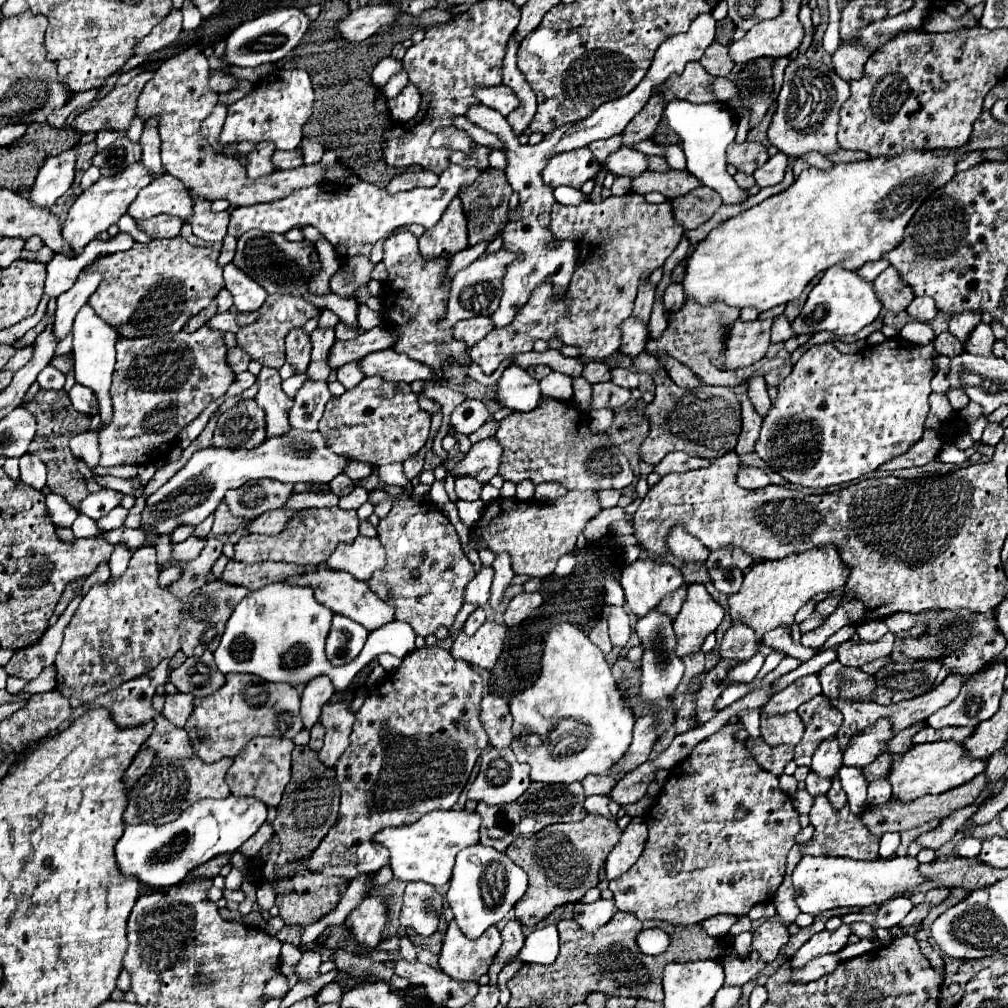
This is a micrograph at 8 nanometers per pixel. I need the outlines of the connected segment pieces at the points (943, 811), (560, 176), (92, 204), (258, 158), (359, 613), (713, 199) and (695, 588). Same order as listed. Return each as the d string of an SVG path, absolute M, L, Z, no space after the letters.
M978 774L972 782L962 784L962 788L958 786L958 788L952 788L952 790L948 790L948 792L944 792L944 794L938 794L938 796L922 796L922 798L912 800L912 802L894 802L894 800L892 800L892 802L886 802L886 804L882 804L882 806L868 808L868 810L864 810L862 820L864 820L864 824L868 826L868 830L870 830L872 834L876 834L876 836L884 834L884 832L910 830L910 828L916 828L916 826L920 826L920 824L924 824L924 822L934 820L934 818L942 820L942 818L950 816L952 812L956 812L956 810L960 810L960 808L964 808L964 806L974 804L978 792L982 792L982 784L986 784L986 774Z
M576 148L550 158L548 166L542 172L542 178L552 188L570 186L580 190L584 182L596 178L600 168L600 162L588 148Z
M142 162L132 164L130 168L118 172L118 176L100 176L100 180L86 188L78 200L72 204L68 218L64 222L64 240L74 248L76 254L80 254L84 250L84 246L96 238L96 234L108 230L112 224L118 222L118 218L122 214L126 214L126 208L132 204L132 200L136 198L136 194L148 186L154 180L154 176L150 176L150 172L146 172L146 168L142 168Z
M260 142L258 148L254 148L250 152L250 164L246 166L246 172L248 172L248 178L256 180L256 178L262 178L262 176L268 176L272 172L276 172L270 156L274 154L274 144L270 142Z
M320 564L316 572L310 574L302 574L302 576L294 576L288 578L290 584L298 584L298 586L310 586L314 590L314 596L320 604L328 606L332 612L348 616L352 620L356 620L358 624L362 624L368 632L374 632L378 628L382 628L384 624L394 620L394 606L386 604L384 600L380 600L366 582L358 582L354 576L350 576L348 572L340 572L340 570L332 570L326 564Z
M700 186L684 196L676 196L670 200L672 204L672 212L676 222L686 228L698 228L700 224L704 224L706 220L712 218L712 214L722 206L722 200L718 196L718 192Z
M690 584L688 598L682 604L680 614L674 620L674 632L678 636L678 656L700 652L702 642L712 634L724 618L724 608L708 594L704 584Z

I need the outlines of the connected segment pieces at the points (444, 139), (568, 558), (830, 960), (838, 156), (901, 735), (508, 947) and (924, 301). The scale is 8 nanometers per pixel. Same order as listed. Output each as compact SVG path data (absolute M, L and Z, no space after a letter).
M440 128L432 138L430 138L432 146L450 146L454 150L462 150L462 152L470 152L472 150L472 138L468 136L468 132L458 130L458 128Z
M564 554L564 556L558 560L556 574L558 574L558 576L568 576L572 570L574 570L574 556L572 556L572 554Z
M826 954L822 958L810 960L810 964L806 964L804 968L792 968L792 980L798 984L806 984L822 978L824 974L830 974L836 966L838 966L836 954Z
M840 150L832 156L832 162L852 162L852 160L862 160L866 158L866 152L856 152L856 150Z
M912 724L912 728L906 728L906 730L898 732L898 734L890 740L890 744L888 744L890 752L892 752L892 754L904 754L904 752L908 752L908 750L914 746L912 736L920 730L920 726L922 726L922 724Z
M510 920L506 922L504 930L502 930L502 948L496 954L493 964L490 966L488 975L490 976L490 985L496 985L498 974L505 964L510 960L514 960L524 944L524 934L522 934L522 924L518 920Z
M922 296L922 298L914 298L912 304L906 308L906 312L914 318L914 320L920 320L920 322L930 322L938 308L934 304L934 300L930 296Z

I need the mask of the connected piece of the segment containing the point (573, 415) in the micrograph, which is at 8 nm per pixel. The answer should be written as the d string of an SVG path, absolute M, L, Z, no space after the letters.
M542 398L532 412L506 416L494 434L504 450L498 474L512 484L524 480L534 484L558 482L566 490L624 490L630 486L634 474L626 456L610 442L608 432L592 432L590 424L578 418L578 412L580 408L568 402Z

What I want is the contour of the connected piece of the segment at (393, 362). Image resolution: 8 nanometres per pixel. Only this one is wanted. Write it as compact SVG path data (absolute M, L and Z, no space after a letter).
M378 350L370 356L364 356L358 360L362 372L366 376L380 376L388 382L414 382L414 380L430 380L430 368L426 368L422 362L410 360L404 354L398 354L394 350Z

